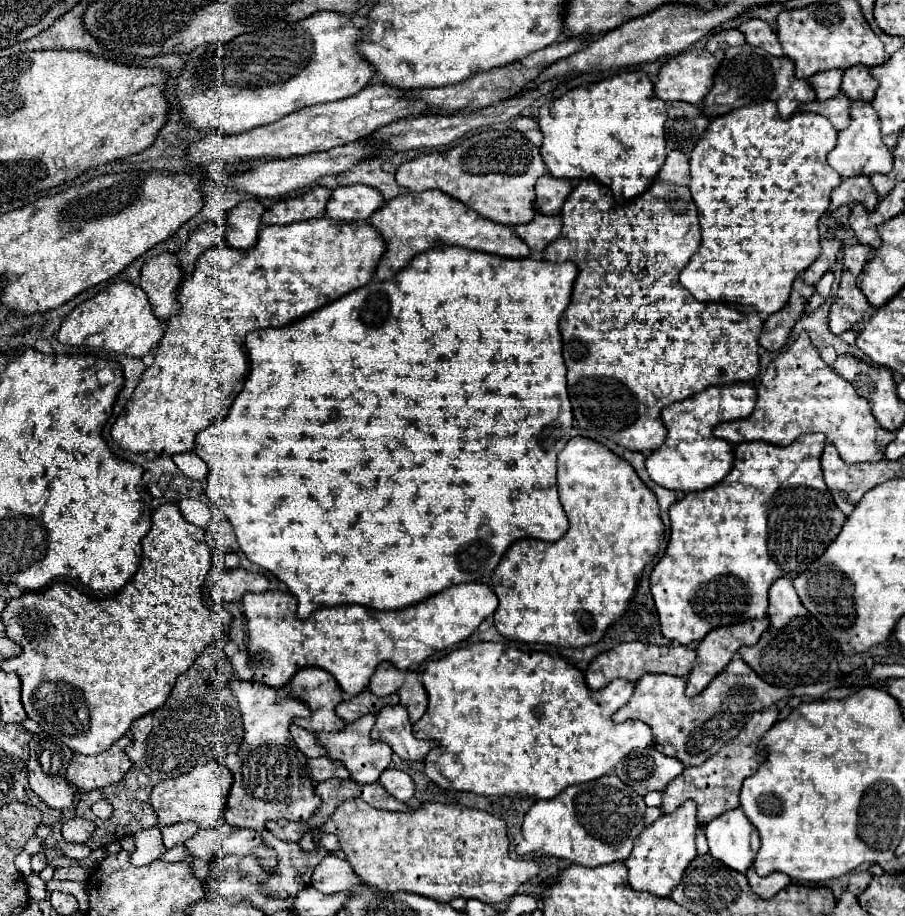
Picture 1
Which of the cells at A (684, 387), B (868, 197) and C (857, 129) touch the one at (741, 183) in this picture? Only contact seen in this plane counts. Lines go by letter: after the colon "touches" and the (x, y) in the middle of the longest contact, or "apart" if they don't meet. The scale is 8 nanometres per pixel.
A: touches (695, 253)
B: touches (832, 192)
C: touches (828, 154)

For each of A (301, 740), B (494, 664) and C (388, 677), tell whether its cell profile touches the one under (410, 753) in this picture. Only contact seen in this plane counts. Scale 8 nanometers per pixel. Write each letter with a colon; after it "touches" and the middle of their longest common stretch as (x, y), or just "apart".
A: apart
B: touches (423, 740)
C: touches (406, 711)

